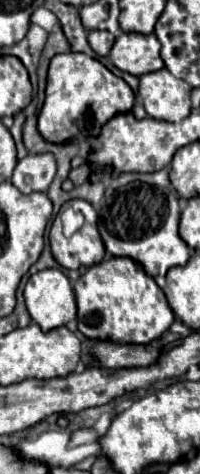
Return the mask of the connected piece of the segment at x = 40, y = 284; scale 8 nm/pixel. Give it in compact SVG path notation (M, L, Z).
M43 269L29 277L25 303L31 319L51 331L77 319L77 303L69 279L59 269Z

